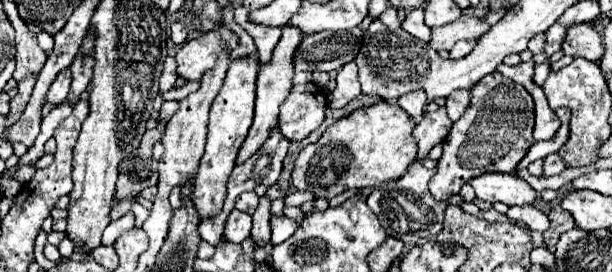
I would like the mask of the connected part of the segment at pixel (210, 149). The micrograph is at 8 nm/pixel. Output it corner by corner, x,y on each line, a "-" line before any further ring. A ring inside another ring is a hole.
252,53
242,59
234,59
230,63
230,69
226,73
224,85
220,93
216,95
212,109
210,109
210,123
208,123
208,141
206,151
200,159
200,167
194,179
194,193
192,201
200,213
202,219
214,217
226,199
226,181
236,165
236,155
242,145
242,141
248,135
248,129
252,125
254,117
254,99
256,99
256,77
258,77
258,53

